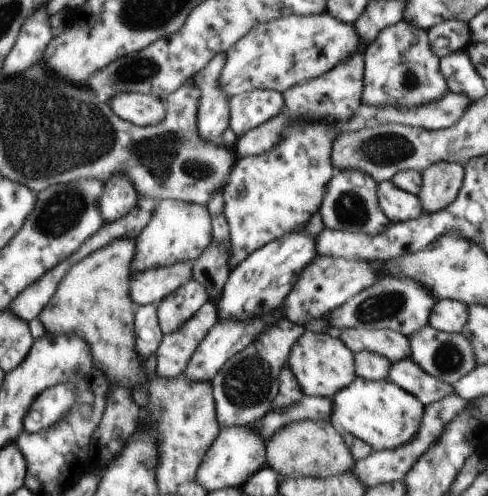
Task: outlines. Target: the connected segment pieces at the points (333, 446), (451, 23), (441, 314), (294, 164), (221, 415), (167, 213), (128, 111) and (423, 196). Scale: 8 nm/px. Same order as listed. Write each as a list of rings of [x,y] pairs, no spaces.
[[[300,420],[280,428],[265,442],[265,457],[277,474],[290,478],[328,478],[348,471],[354,464],[341,431],[329,420]]]
[[[458,19],[444,20],[427,30],[431,51],[440,58],[458,50],[466,50],[470,44],[468,23]]]
[[[439,300],[432,308],[429,324],[446,333],[460,333],[468,320],[468,305],[457,300]]]
[[[324,120],[294,122],[282,142],[270,152],[238,157],[222,194],[232,242],[230,252],[234,256],[228,260],[228,270],[232,271],[248,255],[269,242],[305,229],[310,218],[319,211],[328,182],[336,170],[330,154],[340,132],[338,126]]]
[[[286,317],[280,318],[242,352],[225,362],[211,380],[217,421],[222,429],[252,426],[270,412],[279,391],[280,370],[286,366],[290,349],[304,331],[304,325],[294,324]]]
[[[166,199],[157,203],[146,228],[135,240],[136,252],[130,264],[132,273],[143,273],[161,266],[192,262],[212,241],[212,219],[207,206],[190,204],[183,200]]]
[[[136,92],[116,93],[107,103],[118,118],[140,127],[158,124],[168,115],[165,101],[154,95]]]
[[[438,162],[422,173],[422,188],[417,194],[422,204],[422,215],[439,213],[448,208],[462,188],[463,165],[451,162]]]

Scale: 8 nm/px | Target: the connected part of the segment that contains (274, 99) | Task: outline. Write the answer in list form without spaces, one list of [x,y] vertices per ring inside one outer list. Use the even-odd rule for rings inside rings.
[[[270,89],[253,91],[230,97],[229,127],[237,137],[244,136],[260,124],[278,116],[284,108],[283,93]]]

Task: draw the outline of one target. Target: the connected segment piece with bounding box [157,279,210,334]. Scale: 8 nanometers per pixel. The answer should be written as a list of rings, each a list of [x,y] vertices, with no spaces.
[[[194,279],[158,303],[157,318],[163,334],[176,332],[210,300],[206,288]]]

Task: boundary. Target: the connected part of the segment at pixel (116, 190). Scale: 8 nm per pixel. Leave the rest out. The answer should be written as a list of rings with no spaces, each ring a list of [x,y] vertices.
[[[114,174],[100,195],[100,214],[105,222],[114,222],[126,216],[138,202],[139,194],[124,174]]]

